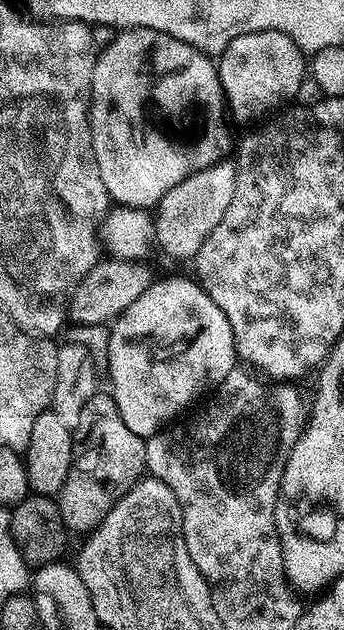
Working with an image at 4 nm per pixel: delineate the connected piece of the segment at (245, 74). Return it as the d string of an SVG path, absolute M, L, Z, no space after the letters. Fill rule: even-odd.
M266 29L253 31L249 35L237 35L237 39L233 39L233 43L218 54L217 68L221 93L230 116L234 120L236 117L239 121L258 122L295 98L297 87L301 87L303 78L308 76L309 61L297 43L289 39L289 35L276 29Z

